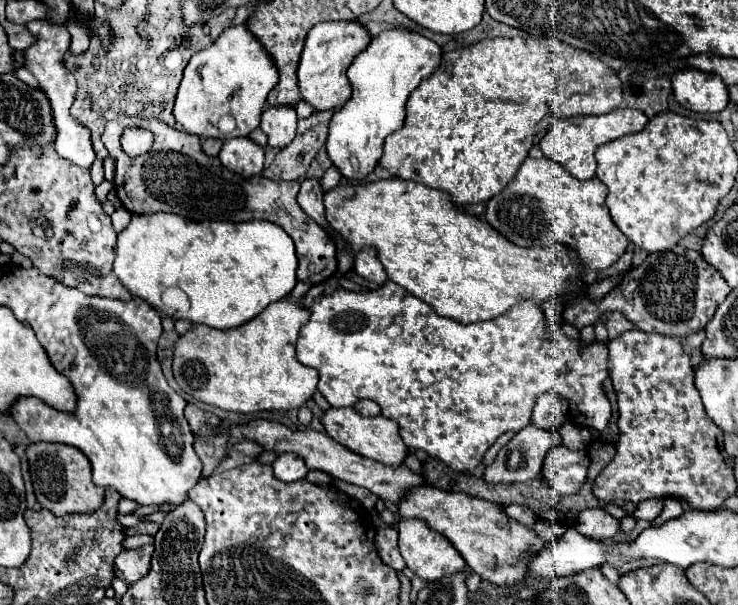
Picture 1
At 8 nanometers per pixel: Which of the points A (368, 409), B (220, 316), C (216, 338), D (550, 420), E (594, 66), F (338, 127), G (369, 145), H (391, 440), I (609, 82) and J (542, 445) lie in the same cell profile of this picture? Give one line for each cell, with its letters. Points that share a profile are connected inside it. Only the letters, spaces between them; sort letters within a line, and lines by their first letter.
A
B
C
D
E I
F G
H
J

